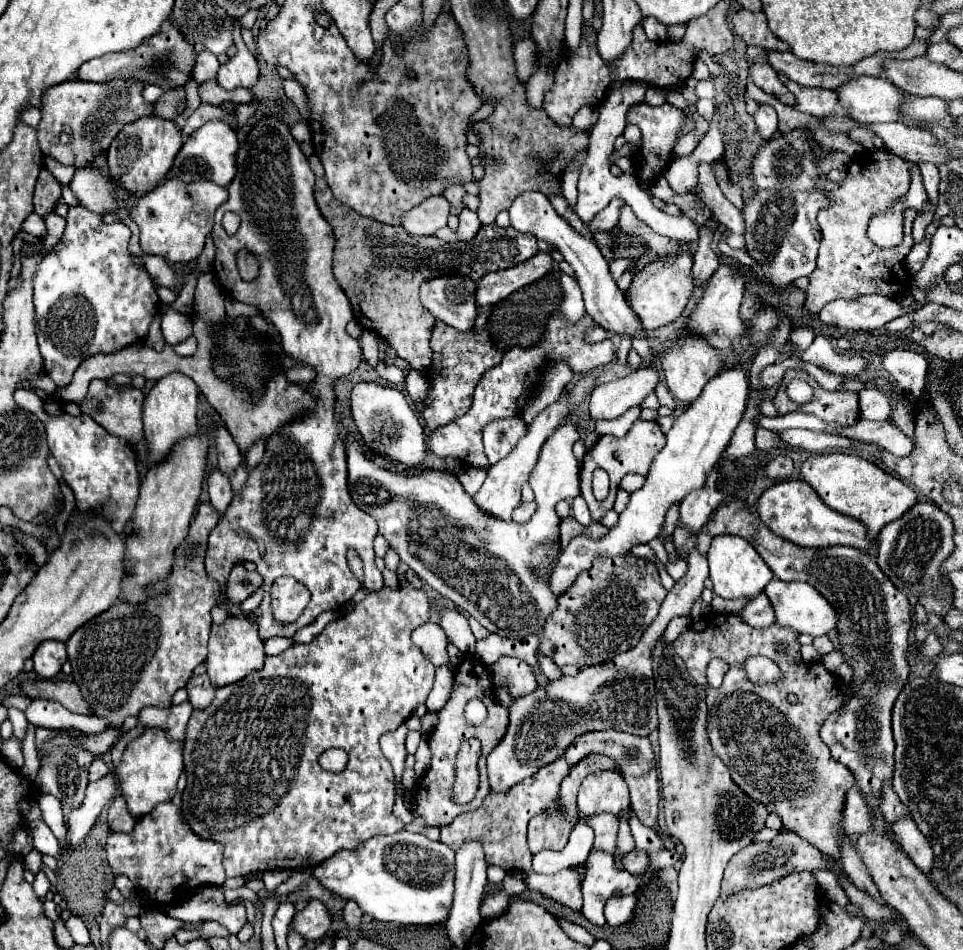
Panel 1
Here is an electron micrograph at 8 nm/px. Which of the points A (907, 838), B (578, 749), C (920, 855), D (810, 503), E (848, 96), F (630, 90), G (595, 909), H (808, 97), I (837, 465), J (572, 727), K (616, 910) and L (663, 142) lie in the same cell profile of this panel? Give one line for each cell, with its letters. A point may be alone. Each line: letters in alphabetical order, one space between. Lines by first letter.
A C
B
D
E
F
G
H
I
J
K
L

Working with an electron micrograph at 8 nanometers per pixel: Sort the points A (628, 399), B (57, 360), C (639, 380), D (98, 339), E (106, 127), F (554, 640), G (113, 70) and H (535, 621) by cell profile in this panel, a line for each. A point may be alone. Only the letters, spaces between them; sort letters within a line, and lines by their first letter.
A C
B D
E
F
G
H

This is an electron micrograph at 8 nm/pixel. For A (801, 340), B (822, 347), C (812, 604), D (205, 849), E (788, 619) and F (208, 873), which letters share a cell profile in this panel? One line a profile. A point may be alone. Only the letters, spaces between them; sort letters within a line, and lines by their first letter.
A
B
C E
D F

